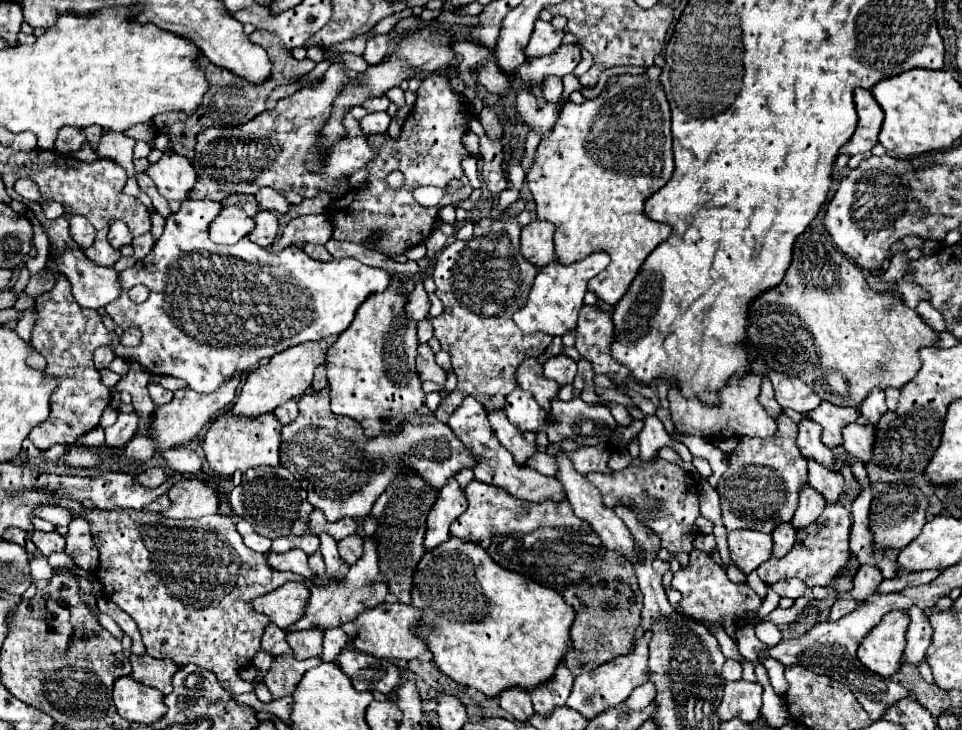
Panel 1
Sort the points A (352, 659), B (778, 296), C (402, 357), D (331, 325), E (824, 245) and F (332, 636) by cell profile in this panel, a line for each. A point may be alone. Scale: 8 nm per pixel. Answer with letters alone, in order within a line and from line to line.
A
B E
C
D
F

